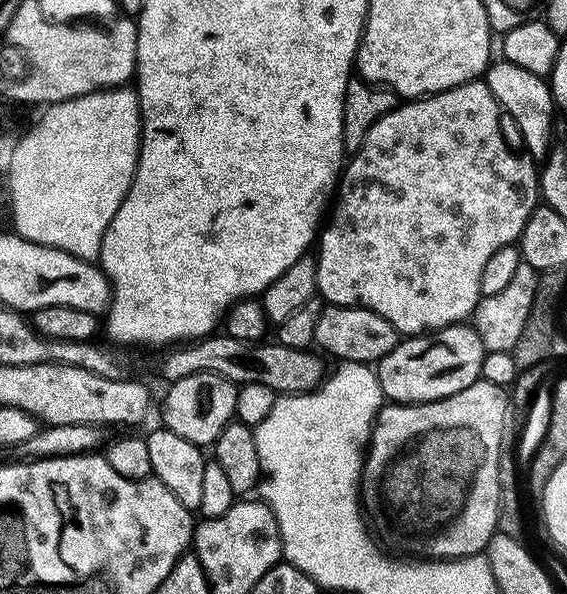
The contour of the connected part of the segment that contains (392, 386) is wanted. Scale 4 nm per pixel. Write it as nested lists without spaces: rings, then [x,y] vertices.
[[[461,323],[422,337],[401,340],[394,351],[378,362],[385,398],[398,405],[425,405],[458,395],[482,378],[486,350],[471,324]]]

